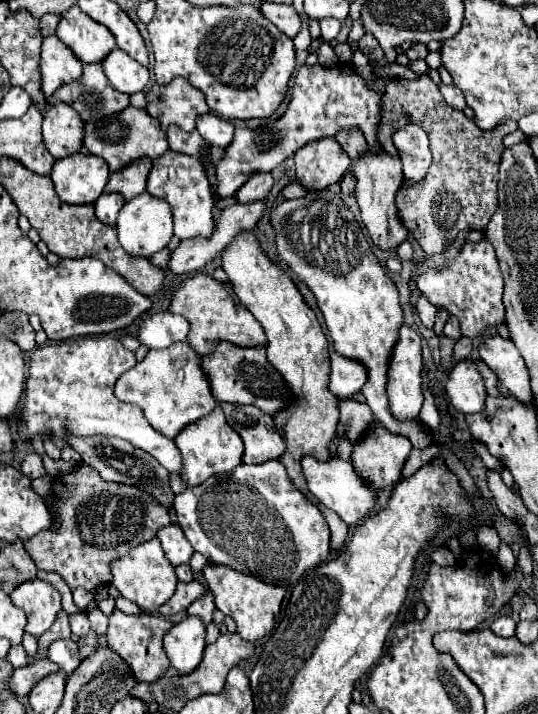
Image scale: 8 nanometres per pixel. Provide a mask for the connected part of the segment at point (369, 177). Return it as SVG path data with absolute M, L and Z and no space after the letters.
M369 149L369 153L365 153L359 161L353 161L351 171L357 177L355 199L361 209L361 219L365 223L373 243L383 251L395 251L407 239L407 229L403 229L403 223L399 221L397 209L395 209L395 193L403 181L399 157L389 155L385 151L381 155L375 155Z

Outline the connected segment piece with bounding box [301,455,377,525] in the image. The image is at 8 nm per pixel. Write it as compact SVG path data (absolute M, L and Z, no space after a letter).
M309 455L309 457L303 457L301 467L303 467L303 475L307 479L309 493L321 505L335 511L347 525L357 525L373 509L377 493L359 479L359 475L355 473L355 469L349 461L343 461L339 457L331 457L329 461L319 461L319 459Z

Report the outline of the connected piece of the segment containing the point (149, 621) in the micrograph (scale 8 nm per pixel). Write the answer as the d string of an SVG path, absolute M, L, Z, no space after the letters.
M113 611L113 615L109 617L109 627L107 627L107 645L115 653L119 653L121 659L125 659L135 679L157 681L169 667L169 659L163 649L163 635L167 633L167 629L171 629L171 625L173 625L171 621L157 615L149 615L149 613L125 615L121 611Z

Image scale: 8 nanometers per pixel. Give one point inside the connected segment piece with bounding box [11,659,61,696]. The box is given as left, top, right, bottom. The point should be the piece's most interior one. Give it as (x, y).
(24, 679)

